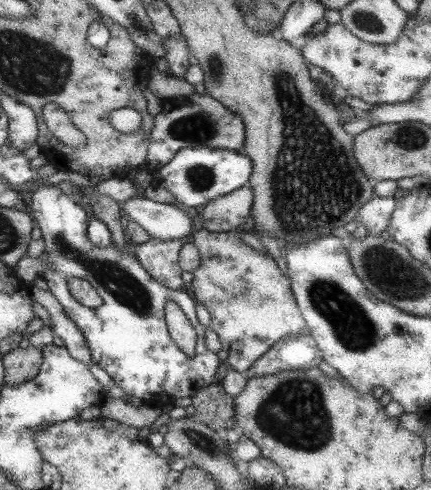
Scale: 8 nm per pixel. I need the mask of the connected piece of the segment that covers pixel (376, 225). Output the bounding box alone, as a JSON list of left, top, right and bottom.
[356,196,394,235]

